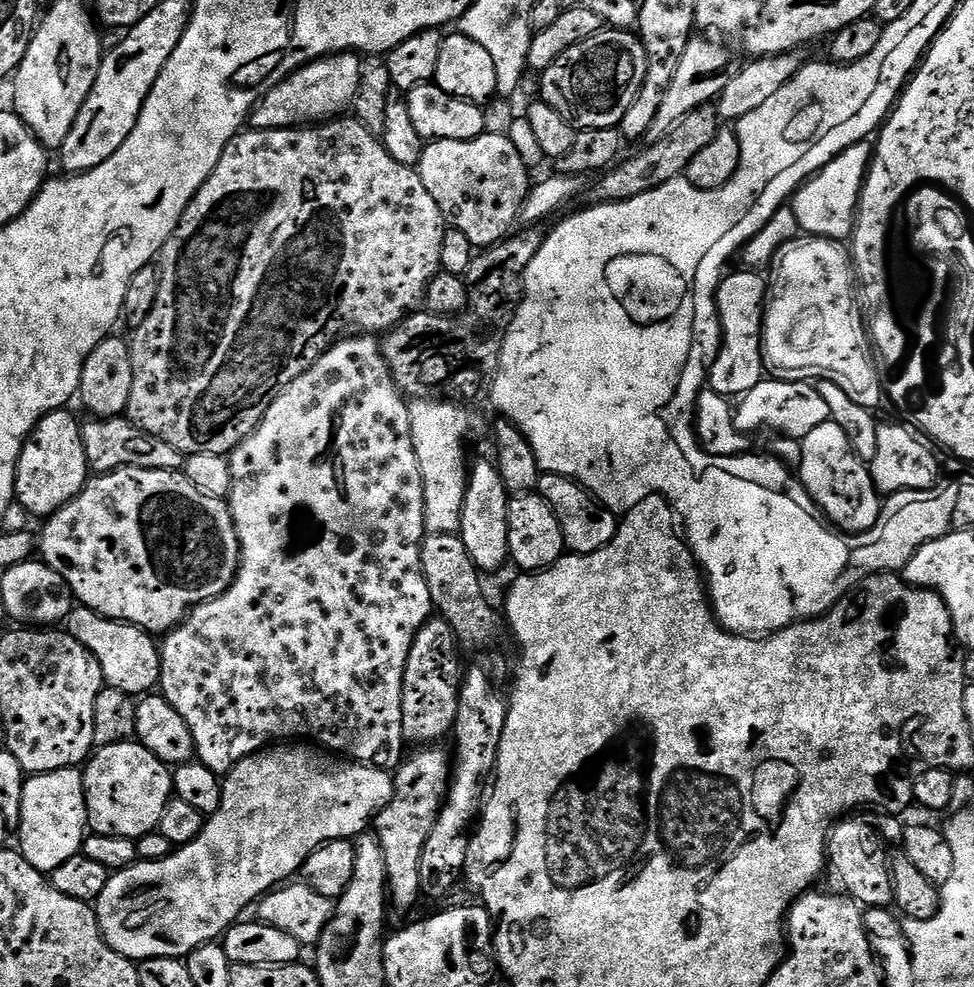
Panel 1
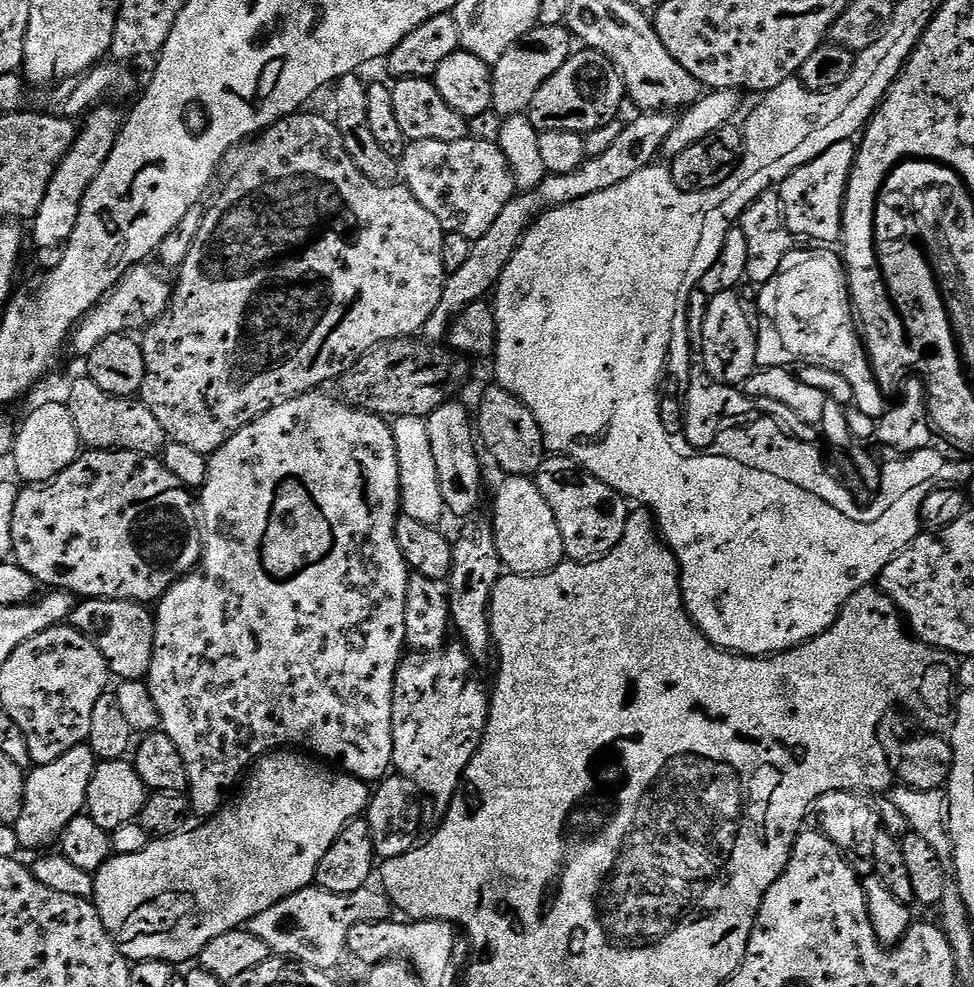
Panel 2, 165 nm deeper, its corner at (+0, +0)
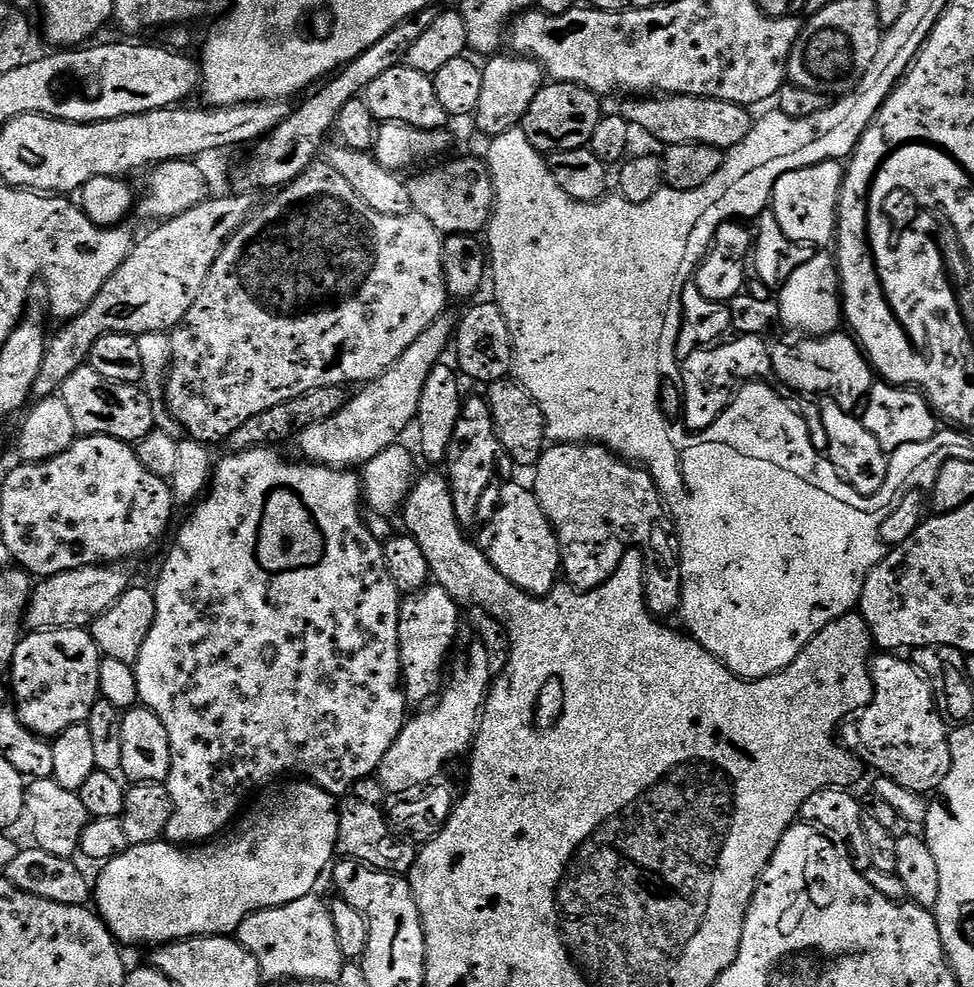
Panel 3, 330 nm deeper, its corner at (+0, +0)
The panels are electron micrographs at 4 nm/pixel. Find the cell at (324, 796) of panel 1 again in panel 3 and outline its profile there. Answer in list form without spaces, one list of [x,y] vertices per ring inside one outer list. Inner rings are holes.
[[[303,778],[293,781],[282,785],[280,792],[265,791],[265,796],[235,821],[231,831],[211,842],[199,846],[134,844],[118,858],[107,861],[100,877],[94,880],[94,908],[117,941],[124,946],[159,946],[194,936],[226,936],[235,933],[247,916],[313,895],[320,875],[329,871],[332,855],[335,857],[338,852],[338,800]]]

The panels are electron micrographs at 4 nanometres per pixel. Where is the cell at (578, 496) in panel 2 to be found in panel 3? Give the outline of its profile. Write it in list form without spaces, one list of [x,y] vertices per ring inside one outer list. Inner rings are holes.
[[[553,443],[551,446],[545,447],[544,453],[540,455],[540,461],[534,465],[534,473],[536,472],[536,484],[534,483],[534,491],[538,502],[542,506],[542,510],[546,514],[546,518],[552,523],[552,529],[556,532],[556,537],[560,543],[560,566],[563,575],[568,575],[567,583],[573,588],[587,590],[602,586],[614,574],[614,570],[618,570],[618,566],[622,562],[622,558],[630,551],[633,546],[647,545],[648,539],[657,535],[659,526],[663,520],[666,520],[666,505],[656,489],[656,482],[652,478],[651,472],[643,467],[637,466],[624,459],[623,456],[617,456],[615,452],[611,452],[609,448],[605,448],[603,444],[562,444]]]

